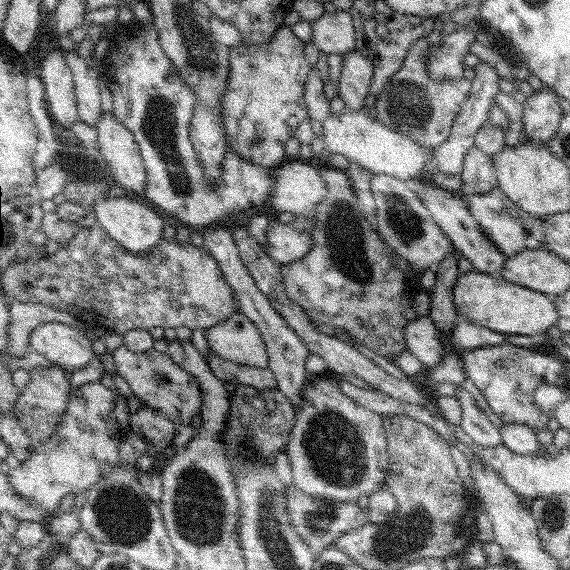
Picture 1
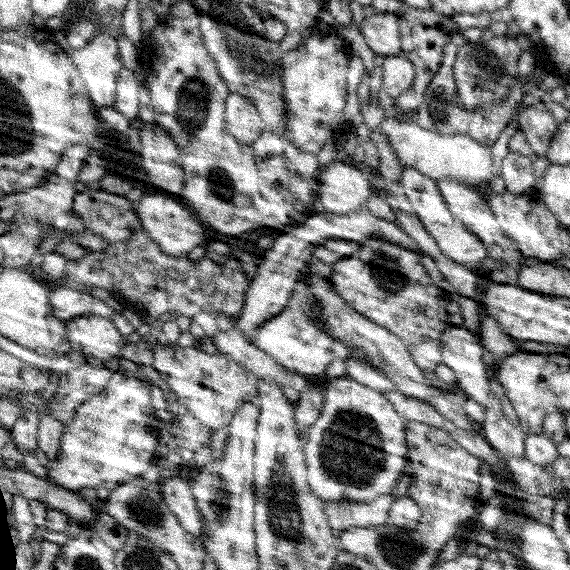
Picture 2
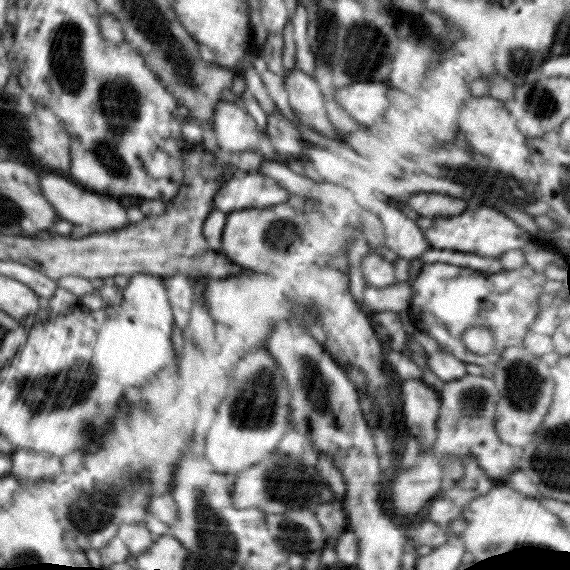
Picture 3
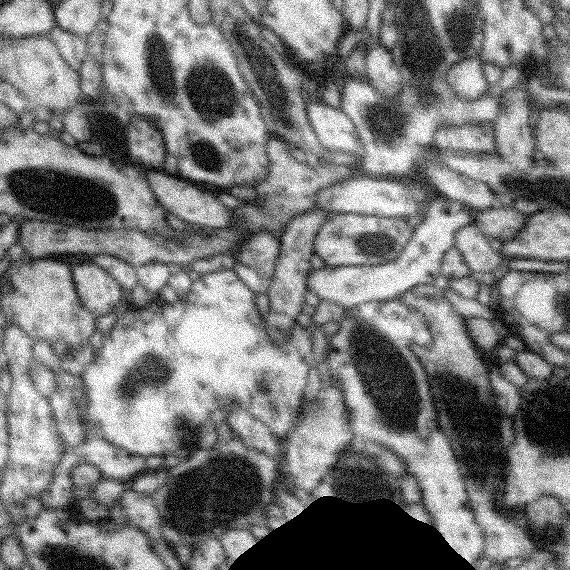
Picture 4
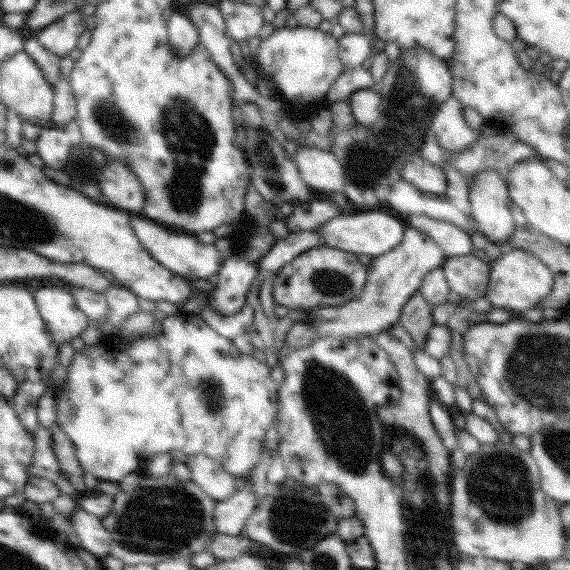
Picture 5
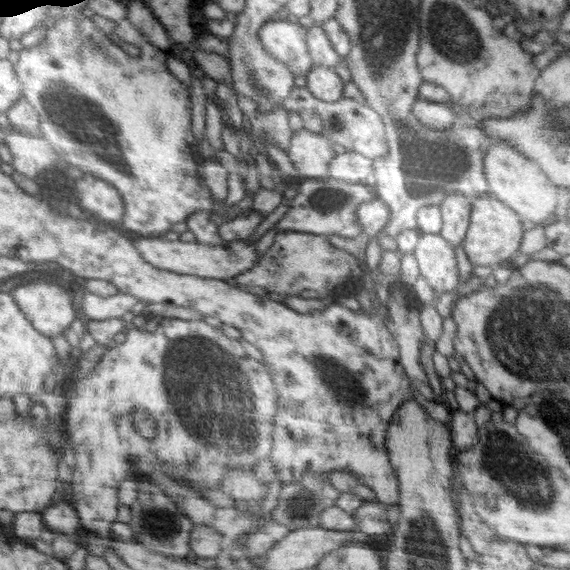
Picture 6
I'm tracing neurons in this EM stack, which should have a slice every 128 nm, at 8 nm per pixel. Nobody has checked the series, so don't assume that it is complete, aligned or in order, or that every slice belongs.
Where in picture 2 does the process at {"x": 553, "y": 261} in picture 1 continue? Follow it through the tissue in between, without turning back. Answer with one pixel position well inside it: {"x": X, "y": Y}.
{"x": 548, "y": 279}

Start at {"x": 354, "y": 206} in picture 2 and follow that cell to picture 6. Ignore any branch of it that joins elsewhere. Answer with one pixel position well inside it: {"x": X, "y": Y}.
{"x": 312, "y": 153}

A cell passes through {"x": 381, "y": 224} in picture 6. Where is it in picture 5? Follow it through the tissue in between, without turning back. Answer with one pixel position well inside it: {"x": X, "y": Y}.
{"x": 375, "y": 234}

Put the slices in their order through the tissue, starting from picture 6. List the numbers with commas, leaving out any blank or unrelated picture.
6, 5, 4, 3, 2, 1

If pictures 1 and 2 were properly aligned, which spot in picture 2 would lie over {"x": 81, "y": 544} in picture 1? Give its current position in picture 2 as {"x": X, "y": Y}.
{"x": 102, "y": 537}

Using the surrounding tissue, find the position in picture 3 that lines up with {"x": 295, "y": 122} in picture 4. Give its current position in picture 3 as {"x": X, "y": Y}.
{"x": 208, "y": 121}

